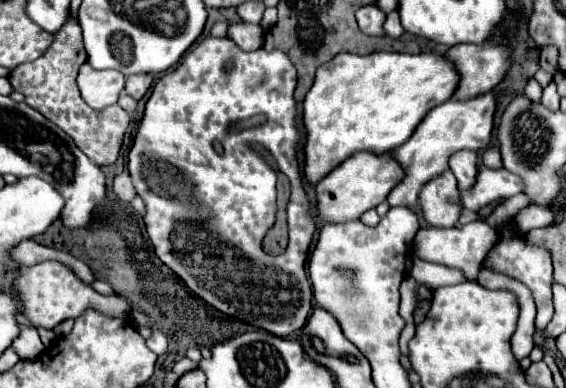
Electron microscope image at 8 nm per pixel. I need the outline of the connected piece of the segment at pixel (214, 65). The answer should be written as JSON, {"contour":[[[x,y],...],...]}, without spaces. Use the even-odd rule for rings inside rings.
{"contour":[[[206,37],[202,39],[196,49],[192,49],[174,69],[166,71],[164,77],[154,85],[152,89],[152,95],[150,99],[146,101],[146,109],[144,109],[144,115],[142,115],[142,121],[138,125],[138,131],[134,135],[134,145],[128,153],[128,171],[130,171],[130,177],[132,177],[132,185],[136,189],[136,193],[144,199],[146,203],[146,215],[144,215],[144,223],[146,223],[146,231],[148,231],[148,237],[154,245],[154,251],[156,255],[160,257],[162,263],[166,263],[178,277],[182,277],[182,281],[196,293],[200,295],[206,303],[210,303],[212,307],[216,307],[218,311],[226,313],[226,315],[232,315],[232,317],[238,317],[254,327],[260,327],[268,333],[274,333],[278,337],[286,337],[288,333],[300,329],[306,319],[308,319],[308,313],[312,309],[312,287],[310,287],[310,281],[306,277],[306,259],[308,259],[308,249],[310,249],[310,241],[312,241],[312,235],[314,235],[314,219],[310,217],[310,209],[308,209],[308,197],[306,197],[306,191],[302,187],[302,179],[300,179],[300,169],[298,169],[298,161],[296,161],[296,141],[298,141],[298,131],[296,131],[296,101],[294,101],[294,87],[296,87],[296,67],[290,63],[290,59],[274,49],[274,51],[266,51],[266,49],[256,49],[256,51],[240,51],[238,45],[230,39],[230,37]],[[226,61],[232,61],[232,71],[226,73],[224,71],[224,63]],[[254,115],[264,115],[266,117],[266,123],[260,125],[260,127],[250,127],[250,129],[236,129],[236,123],[238,121],[244,121],[244,119],[250,119]],[[250,143],[260,143],[264,145],[268,151],[272,151],[276,163],[278,163],[278,169],[282,173],[286,173],[286,177],[290,179],[290,187],[292,187],[292,193],[290,193],[290,201],[288,201],[288,233],[290,233],[290,241],[288,241],[288,247],[284,249],[284,253],[280,255],[270,255],[262,249],[262,241],[268,233],[268,229],[274,225],[274,219],[276,219],[276,173],[266,165],[266,161],[262,157],[258,157],[252,149],[250,149]]]}

